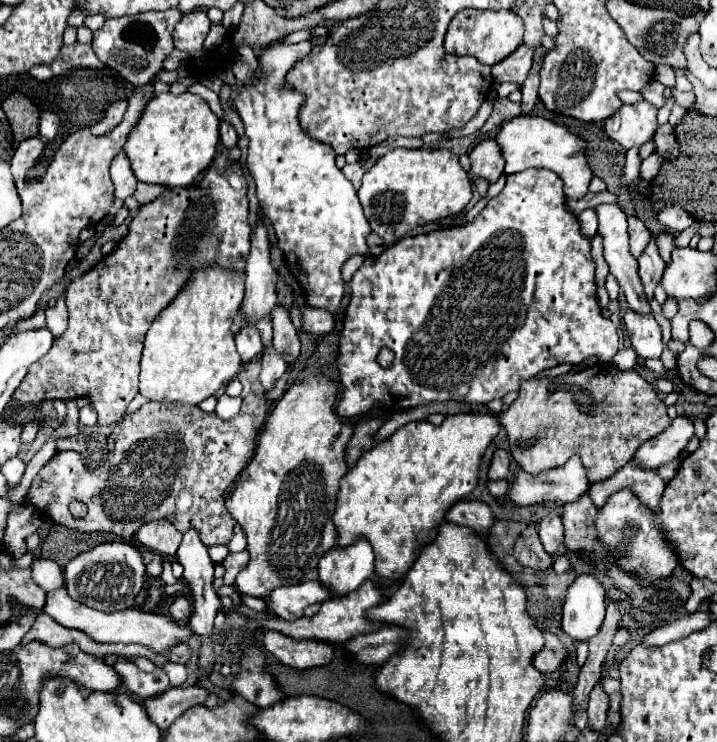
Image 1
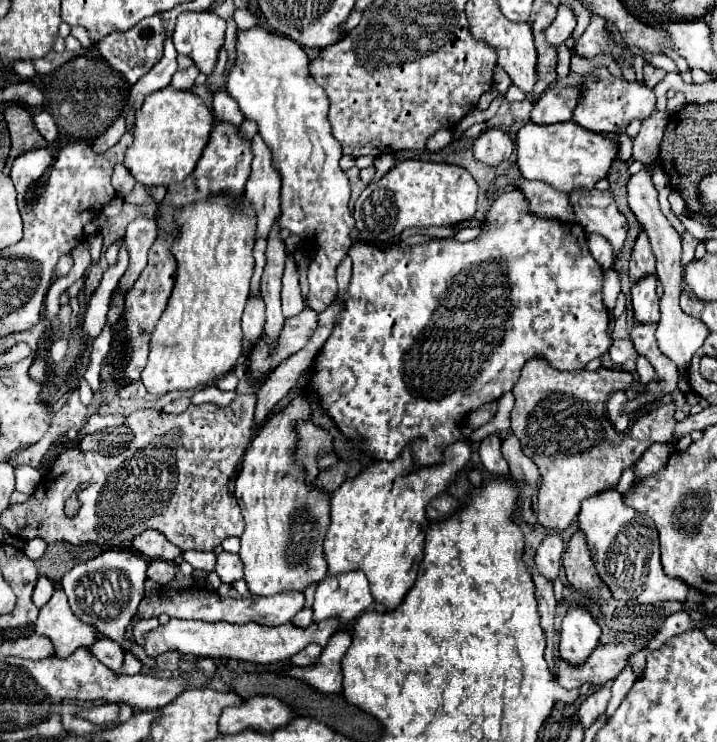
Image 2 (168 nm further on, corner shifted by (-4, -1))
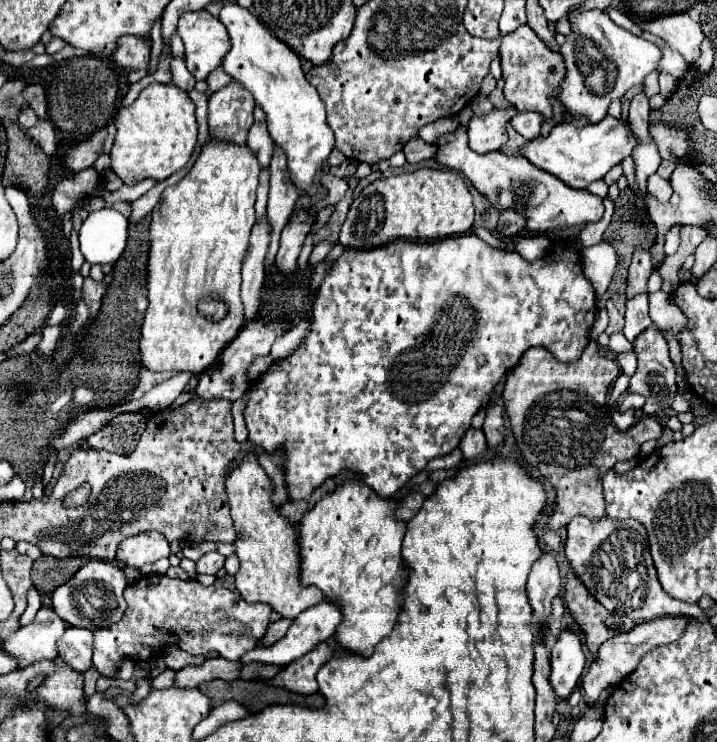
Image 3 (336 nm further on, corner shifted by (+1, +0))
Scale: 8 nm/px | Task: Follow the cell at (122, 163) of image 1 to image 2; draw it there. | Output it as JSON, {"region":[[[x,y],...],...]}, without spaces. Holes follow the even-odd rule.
{"region":[[[118,163],[118,165],[114,167],[112,185],[114,185],[114,189],[118,191],[118,195],[120,195],[120,197],[126,197],[126,195],[134,189],[136,181],[134,181],[134,179],[132,179],[132,175],[128,173],[128,169],[124,169],[124,167],[122,167],[122,163]]]}

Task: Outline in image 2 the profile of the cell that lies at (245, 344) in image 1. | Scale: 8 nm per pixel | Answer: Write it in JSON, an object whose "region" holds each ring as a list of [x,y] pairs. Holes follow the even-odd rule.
{"region":[[[260,293],[248,297],[248,303],[242,315],[242,331],[248,343],[256,343],[264,333],[264,301]]]}

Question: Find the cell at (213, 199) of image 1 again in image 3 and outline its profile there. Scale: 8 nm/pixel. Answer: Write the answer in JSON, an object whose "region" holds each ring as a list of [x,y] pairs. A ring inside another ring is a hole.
{"region":[[[235,82],[209,96],[209,138],[245,146],[247,132],[253,124],[255,102],[247,90],[239,90]]]}

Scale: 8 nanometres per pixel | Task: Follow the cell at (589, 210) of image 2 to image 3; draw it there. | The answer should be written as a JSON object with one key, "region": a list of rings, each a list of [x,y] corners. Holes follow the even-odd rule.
{"region":[[[459,126],[453,134],[441,136],[437,140],[439,152],[435,156],[437,162],[461,170],[471,184],[485,194],[491,204],[497,210],[515,208],[519,212],[527,214],[527,228],[531,232],[549,230],[557,226],[577,226],[587,222],[599,222],[603,218],[603,198],[591,194],[589,190],[575,190],[567,184],[563,184],[553,174],[547,174],[545,170],[539,170],[537,166],[531,166],[527,158],[523,156],[505,156],[501,152],[495,154],[477,154],[467,146],[467,130]]]}

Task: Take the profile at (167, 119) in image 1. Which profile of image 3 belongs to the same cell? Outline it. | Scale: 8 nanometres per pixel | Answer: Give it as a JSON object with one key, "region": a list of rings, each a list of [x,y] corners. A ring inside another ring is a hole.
{"region":[[[149,84],[131,106],[117,112],[115,124],[117,136],[111,148],[111,168],[125,184],[135,184],[143,178],[167,180],[183,170],[193,156],[197,142],[195,104],[175,84]]]}

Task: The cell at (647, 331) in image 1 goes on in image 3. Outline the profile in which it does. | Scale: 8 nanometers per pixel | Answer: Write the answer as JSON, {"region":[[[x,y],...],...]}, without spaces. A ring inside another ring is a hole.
{"region":[[[649,326],[643,334],[639,334],[639,338],[635,338],[633,342],[633,348],[635,348],[635,354],[637,354],[637,372],[631,376],[631,384],[627,388],[627,392],[623,392],[617,400],[617,406],[623,402],[623,398],[627,394],[641,394],[645,396],[645,406],[643,406],[643,414],[655,414],[655,412],[661,412],[661,410],[667,410],[671,408],[671,402],[673,402],[673,394],[677,392],[677,370],[675,370],[675,364],[671,362],[669,358],[669,346],[665,342],[665,338],[659,334],[659,330],[655,326]]]}

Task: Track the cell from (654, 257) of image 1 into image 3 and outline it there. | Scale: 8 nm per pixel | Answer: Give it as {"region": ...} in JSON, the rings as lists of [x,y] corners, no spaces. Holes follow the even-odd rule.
{"region":[[[639,294],[631,300],[627,300],[627,312],[625,312],[625,328],[623,334],[629,342],[633,342],[643,330],[647,330],[651,326],[651,318],[649,318],[649,300],[647,294]]]}

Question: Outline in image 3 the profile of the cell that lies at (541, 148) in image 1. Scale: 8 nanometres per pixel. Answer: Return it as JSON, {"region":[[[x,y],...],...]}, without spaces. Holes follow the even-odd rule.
{"region":[[[607,116],[603,122],[591,126],[583,118],[557,124],[547,136],[537,136],[521,146],[521,156],[525,156],[533,166],[561,178],[571,188],[587,188],[591,182],[601,180],[615,164],[631,156],[635,146],[635,136],[623,120]]]}

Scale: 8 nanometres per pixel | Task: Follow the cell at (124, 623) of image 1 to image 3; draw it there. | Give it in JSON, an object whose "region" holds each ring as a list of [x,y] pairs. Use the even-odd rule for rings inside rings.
{"region":[[[41,606],[35,620],[23,626],[13,638],[3,640],[1,648],[19,660],[19,668],[37,660],[57,658],[57,640],[65,634],[67,624],[51,606]]]}

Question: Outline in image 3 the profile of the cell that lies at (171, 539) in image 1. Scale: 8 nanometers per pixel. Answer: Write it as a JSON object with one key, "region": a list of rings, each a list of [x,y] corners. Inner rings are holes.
{"region":[[[143,532],[125,538],[117,550],[117,560],[133,568],[141,568],[147,562],[157,562],[159,558],[167,556],[171,556],[169,540],[159,532]]]}

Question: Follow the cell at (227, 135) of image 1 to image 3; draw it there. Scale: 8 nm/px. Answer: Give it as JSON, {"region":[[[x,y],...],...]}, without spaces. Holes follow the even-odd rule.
{"region":[[[215,68],[209,76],[207,76],[207,84],[209,84],[209,94],[225,88],[227,84],[231,84],[231,76],[229,74],[223,74],[223,68]]]}

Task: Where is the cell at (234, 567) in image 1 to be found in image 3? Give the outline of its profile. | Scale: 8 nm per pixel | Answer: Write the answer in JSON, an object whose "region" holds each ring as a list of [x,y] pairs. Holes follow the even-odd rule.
{"region":[[[207,552],[205,556],[201,556],[201,560],[197,562],[197,572],[199,574],[217,574],[225,564],[225,556],[215,552]]]}

